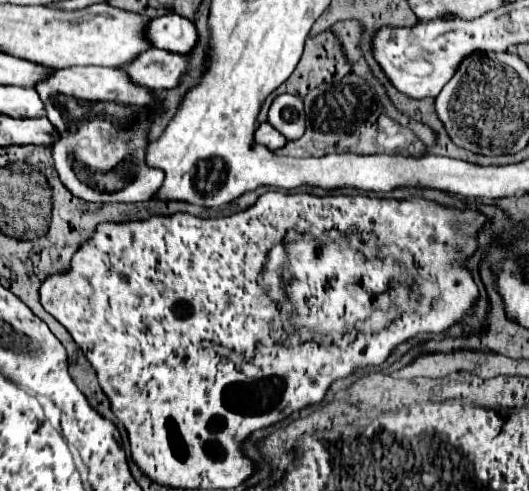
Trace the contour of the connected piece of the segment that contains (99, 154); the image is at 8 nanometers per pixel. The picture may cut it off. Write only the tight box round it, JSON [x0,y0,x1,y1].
[34,66,166,202]

